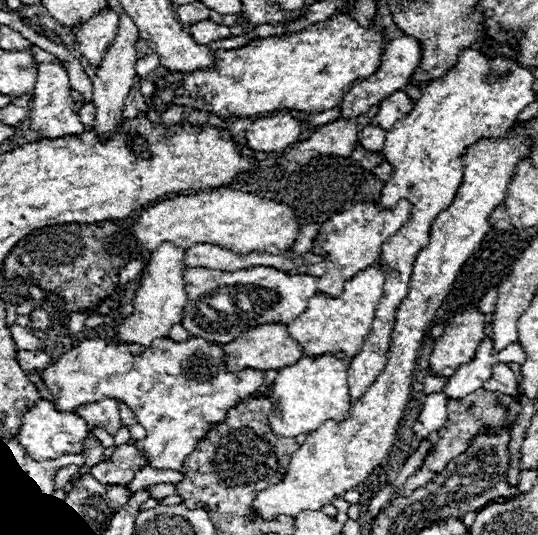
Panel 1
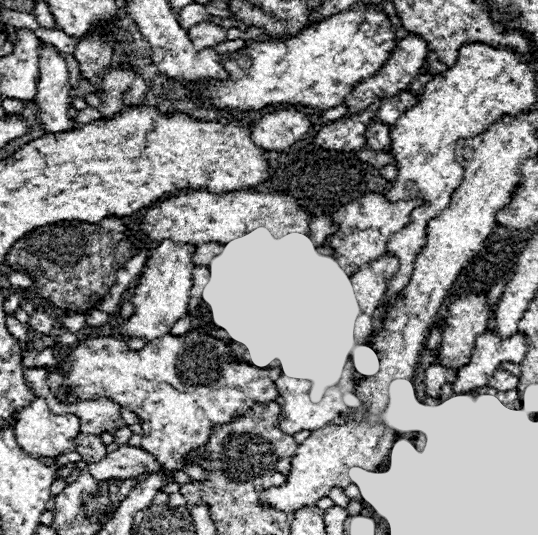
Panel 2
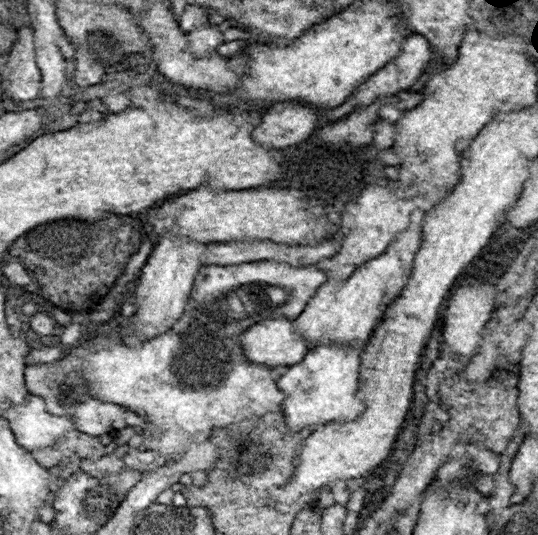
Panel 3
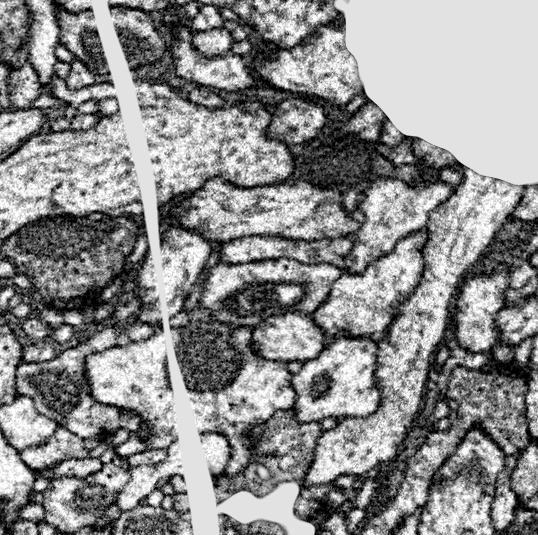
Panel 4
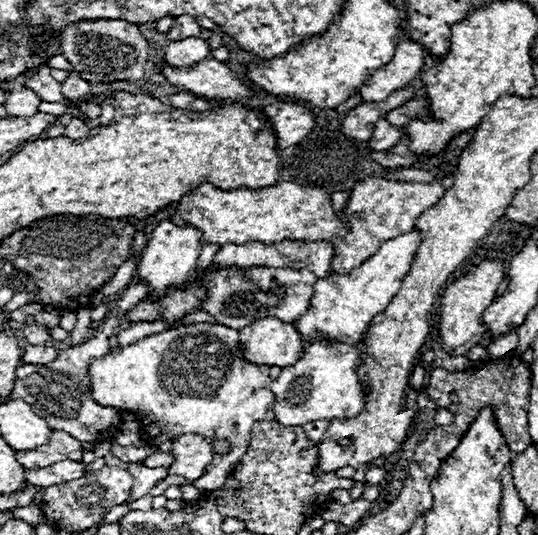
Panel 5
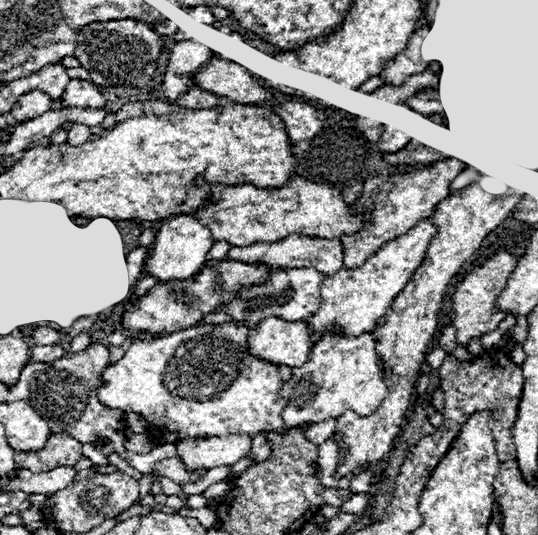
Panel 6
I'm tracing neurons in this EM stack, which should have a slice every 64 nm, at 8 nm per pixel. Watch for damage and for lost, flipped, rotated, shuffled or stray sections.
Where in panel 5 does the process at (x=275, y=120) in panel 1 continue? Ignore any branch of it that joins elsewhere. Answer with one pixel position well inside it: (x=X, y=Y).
(x=292, y=122)

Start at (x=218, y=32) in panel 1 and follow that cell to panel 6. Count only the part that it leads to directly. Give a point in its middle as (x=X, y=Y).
(x=187, y=57)

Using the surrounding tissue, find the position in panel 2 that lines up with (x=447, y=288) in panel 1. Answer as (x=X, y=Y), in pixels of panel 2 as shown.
(x=447, y=288)

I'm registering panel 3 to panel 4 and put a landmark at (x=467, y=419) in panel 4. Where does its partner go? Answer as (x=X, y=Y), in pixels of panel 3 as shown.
(x=459, y=420)

